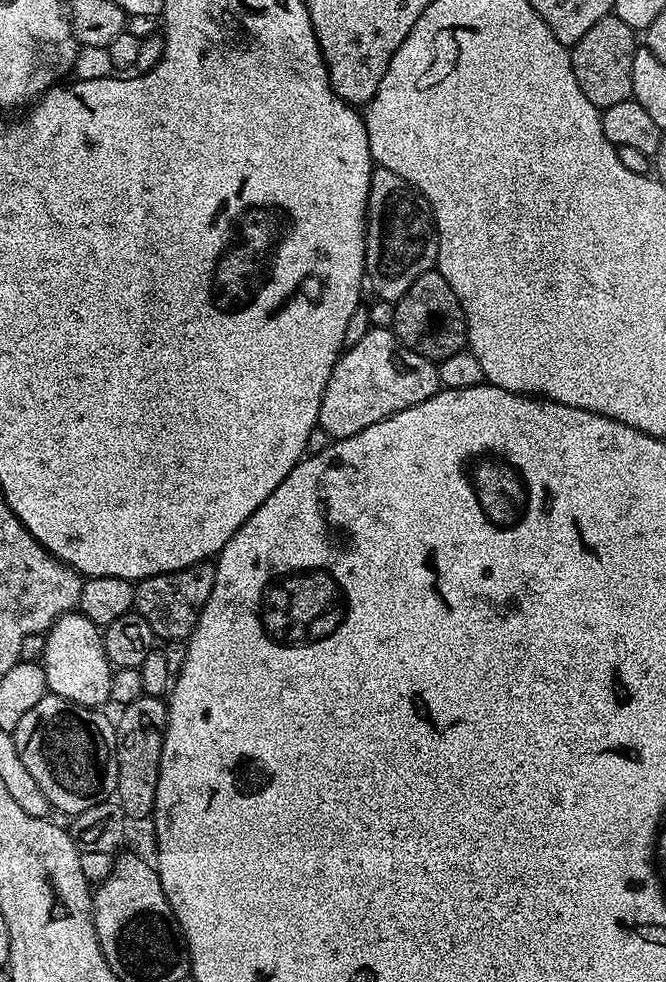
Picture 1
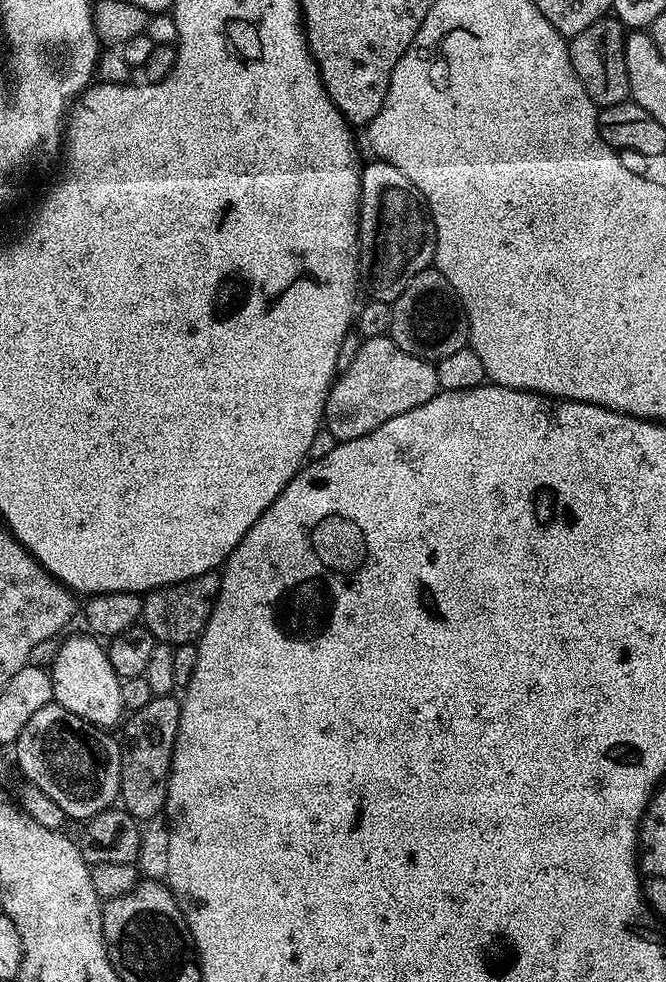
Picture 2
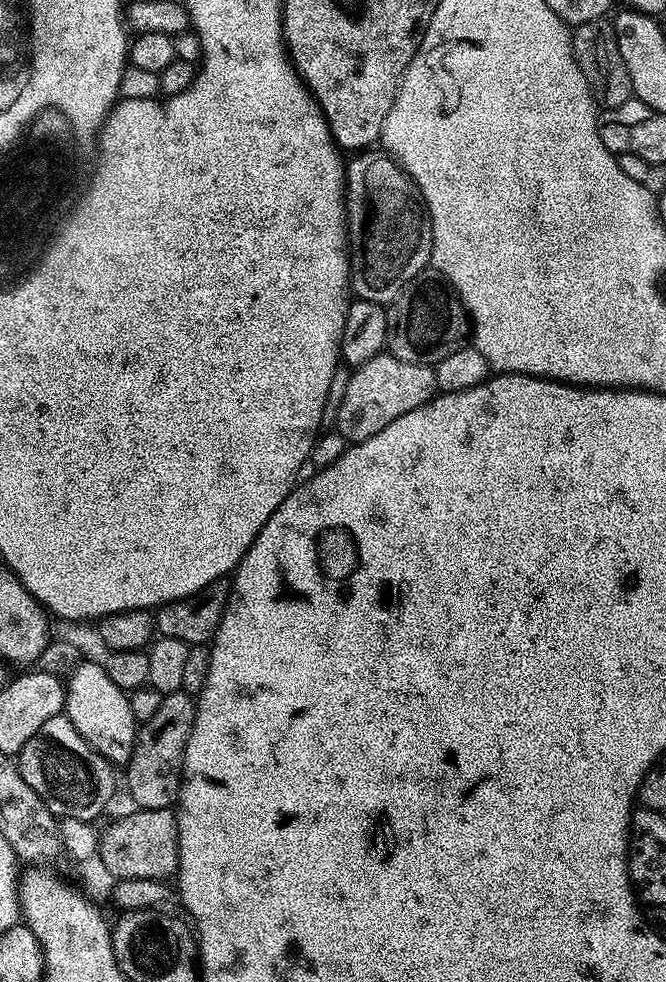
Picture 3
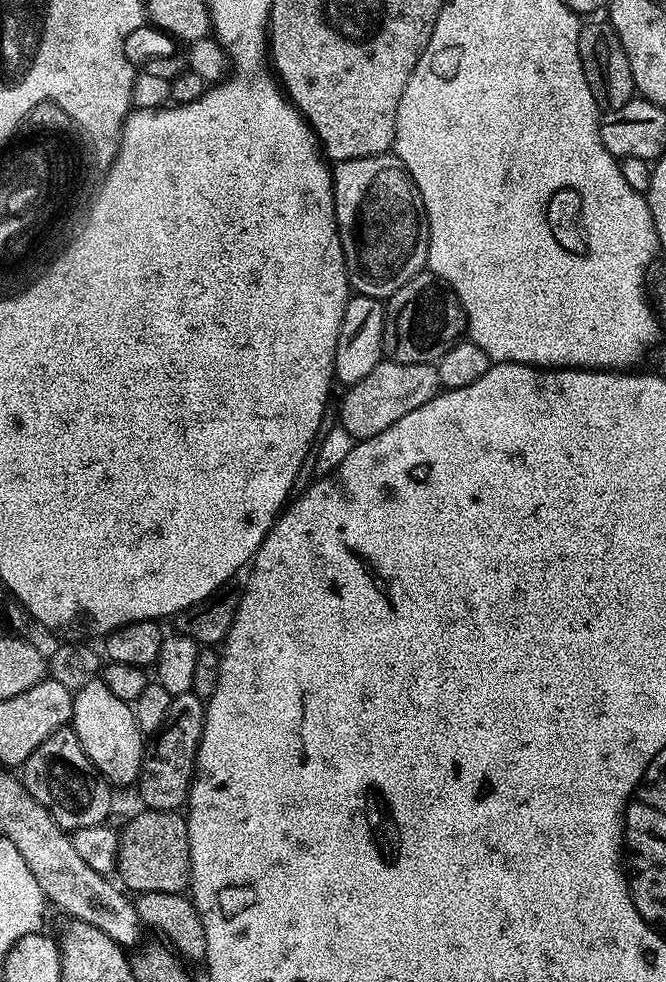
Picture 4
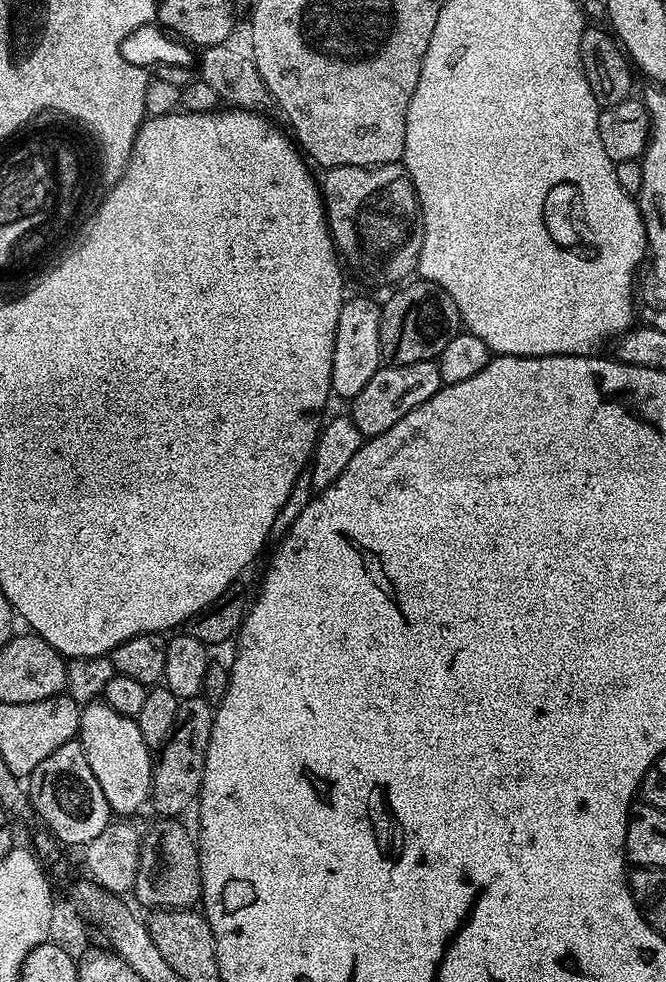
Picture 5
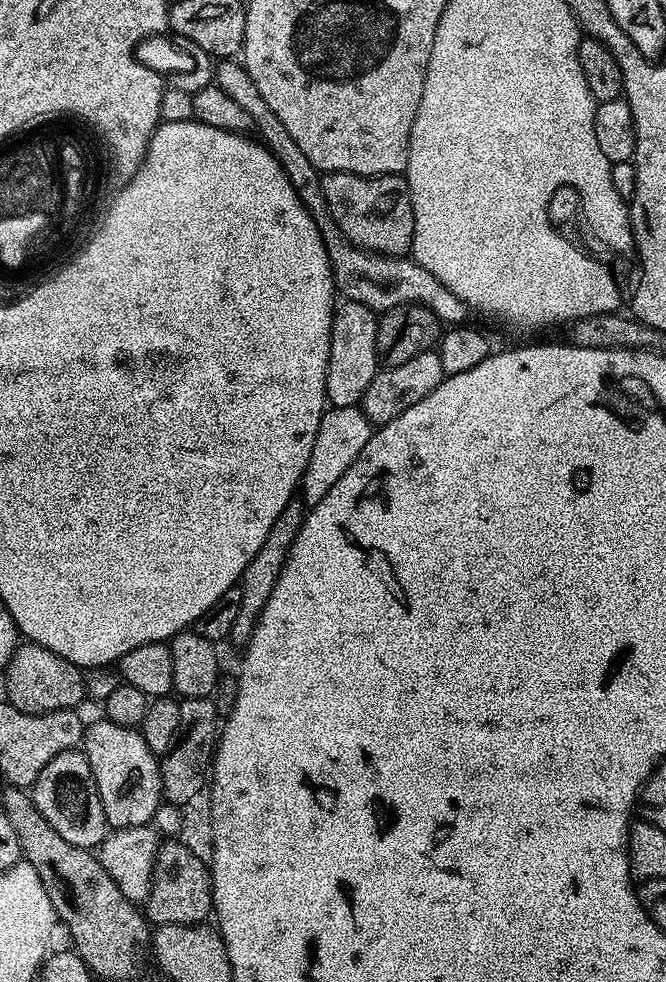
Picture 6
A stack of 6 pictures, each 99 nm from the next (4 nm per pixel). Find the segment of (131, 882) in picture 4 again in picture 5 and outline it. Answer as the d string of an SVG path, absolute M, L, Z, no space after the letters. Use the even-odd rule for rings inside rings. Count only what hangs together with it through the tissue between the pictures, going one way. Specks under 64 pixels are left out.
M164 818L156 823L154 832L143 835L132 894L148 910L191 909L195 905L192 903L197 903L200 897L200 856L197 843L175 819Z

